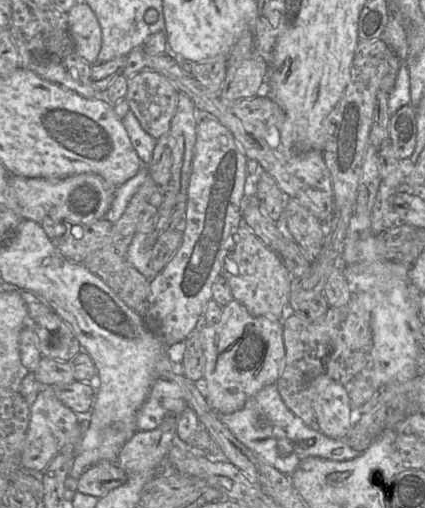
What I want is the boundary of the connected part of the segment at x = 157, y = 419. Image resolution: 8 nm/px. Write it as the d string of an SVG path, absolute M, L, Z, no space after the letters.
M157 377L149 395L137 413L138 430L153 430L169 415L179 416L188 403L181 387L174 381Z

